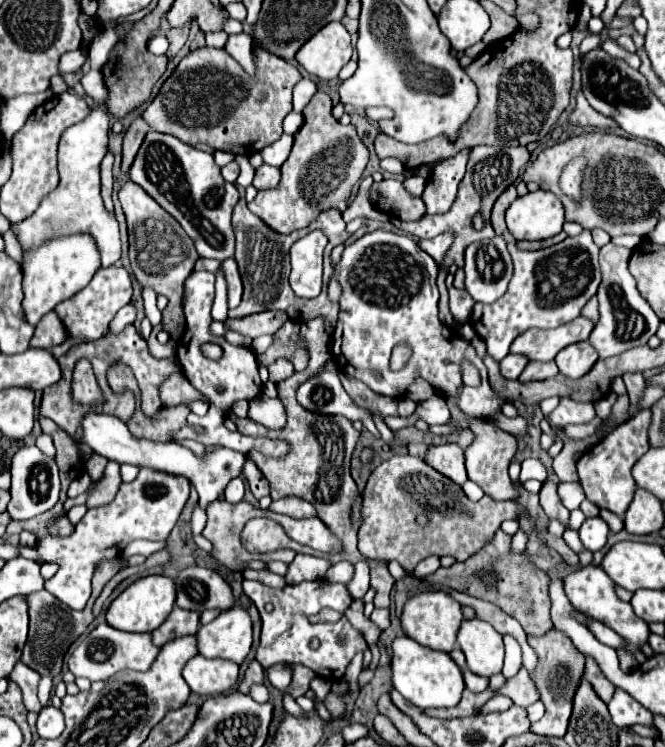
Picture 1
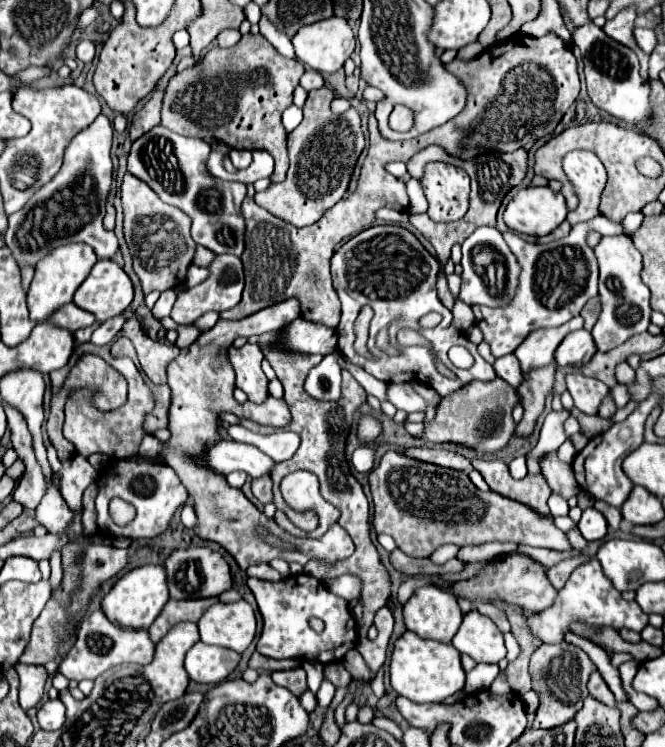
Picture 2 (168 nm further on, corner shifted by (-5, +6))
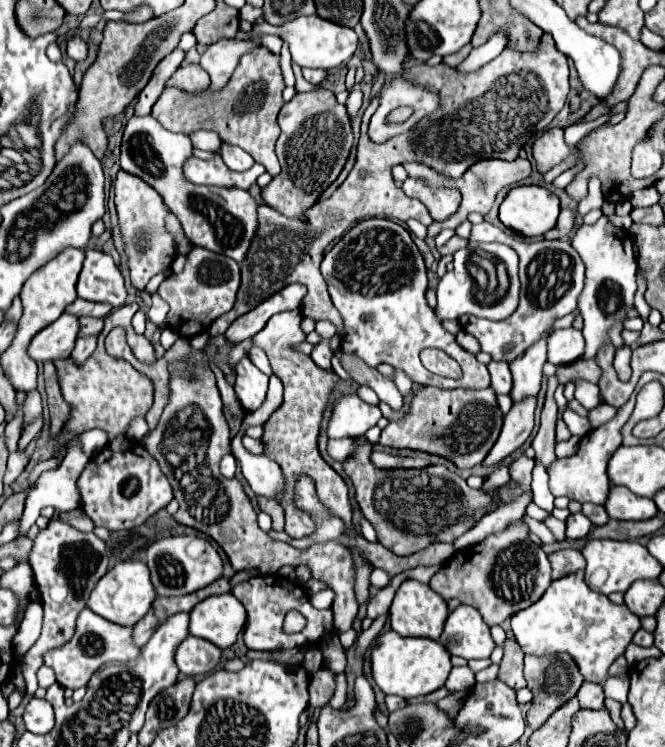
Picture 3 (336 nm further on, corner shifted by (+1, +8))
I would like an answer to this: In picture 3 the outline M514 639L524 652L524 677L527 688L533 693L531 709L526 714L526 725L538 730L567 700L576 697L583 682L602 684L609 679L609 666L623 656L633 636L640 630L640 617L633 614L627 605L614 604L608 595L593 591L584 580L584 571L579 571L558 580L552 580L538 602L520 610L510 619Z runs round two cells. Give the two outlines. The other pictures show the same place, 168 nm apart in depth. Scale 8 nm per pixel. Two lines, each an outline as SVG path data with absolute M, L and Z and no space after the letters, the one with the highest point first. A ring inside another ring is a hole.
M584 571L552 580L540 600L515 613L510 623L524 655L568 655L577 664L583 681L596 684L609 679L609 666L625 654L635 632L642 628L640 617L627 605L614 604L608 595L593 591L584 580Z
M524 655L524 677L527 681L526 687L533 693L531 709L526 714L526 725L534 731L543 726L567 700L576 697L584 682L577 664L568 655Z

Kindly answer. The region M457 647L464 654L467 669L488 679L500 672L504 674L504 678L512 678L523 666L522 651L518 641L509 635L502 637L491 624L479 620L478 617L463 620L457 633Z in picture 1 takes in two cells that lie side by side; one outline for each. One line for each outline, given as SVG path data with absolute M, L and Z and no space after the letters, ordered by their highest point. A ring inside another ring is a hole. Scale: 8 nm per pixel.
M478 617L463 620L457 633L457 647L462 650L467 669L485 676L501 672L505 658L503 637L491 624Z
M504 635L503 647L505 647L505 658L501 673L504 674L504 678L508 679L517 674L523 666L522 651L518 641L509 635Z

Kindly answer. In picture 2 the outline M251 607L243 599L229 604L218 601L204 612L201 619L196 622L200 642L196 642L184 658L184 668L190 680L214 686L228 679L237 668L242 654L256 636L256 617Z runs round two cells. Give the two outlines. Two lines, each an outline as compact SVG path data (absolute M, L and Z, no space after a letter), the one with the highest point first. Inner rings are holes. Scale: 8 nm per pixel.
M243 599L221 603L204 612L196 622L200 642L228 648L243 654L255 638L255 612Z
M196 642L184 658L184 668L196 683L219 685L237 668L242 654L234 650Z

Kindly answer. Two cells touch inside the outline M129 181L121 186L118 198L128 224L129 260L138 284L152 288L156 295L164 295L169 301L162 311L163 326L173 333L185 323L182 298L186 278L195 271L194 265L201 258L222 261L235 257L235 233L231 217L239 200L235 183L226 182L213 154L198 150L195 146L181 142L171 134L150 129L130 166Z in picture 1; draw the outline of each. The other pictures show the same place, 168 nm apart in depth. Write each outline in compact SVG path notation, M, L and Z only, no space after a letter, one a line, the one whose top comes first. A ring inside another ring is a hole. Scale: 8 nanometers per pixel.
M150 129L130 166L129 181L156 200L182 226L201 258L222 261L235 257L231 217L239 200L235 183L226 182L213 154L181 142L171 134Z
M126 181L118 191L118 198L128 224L129 260L132 272L142 289L152 288L156 295L166 296L169 302L162 311L162 322L165 331L171 334L185 323L182 307L184 284L186 278L195 271L194 265L199 259L198 251L178 221L134 182Z

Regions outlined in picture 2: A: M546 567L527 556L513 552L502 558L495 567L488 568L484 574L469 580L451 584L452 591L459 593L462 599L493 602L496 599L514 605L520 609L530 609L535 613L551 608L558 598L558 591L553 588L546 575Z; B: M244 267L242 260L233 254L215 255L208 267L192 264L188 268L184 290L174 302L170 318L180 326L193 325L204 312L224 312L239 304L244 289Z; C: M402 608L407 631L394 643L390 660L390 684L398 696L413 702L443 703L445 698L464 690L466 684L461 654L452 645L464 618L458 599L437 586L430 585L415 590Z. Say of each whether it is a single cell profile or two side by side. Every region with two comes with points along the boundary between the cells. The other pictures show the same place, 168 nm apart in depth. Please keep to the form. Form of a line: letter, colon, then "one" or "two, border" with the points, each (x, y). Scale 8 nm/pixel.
A: one
B: two, border (208, 266), (209, 276), (205, 280), (192, 287), (184, 288)
C: two, border (407, 631), (414, 631), (423, 638), (451, 643)

